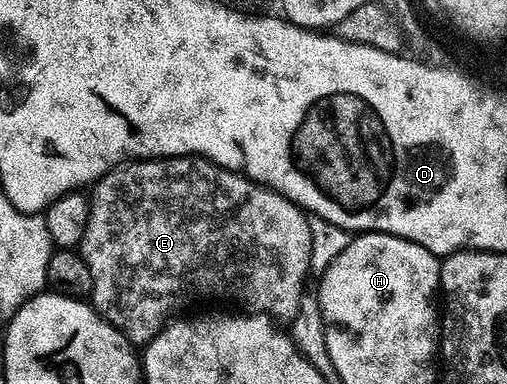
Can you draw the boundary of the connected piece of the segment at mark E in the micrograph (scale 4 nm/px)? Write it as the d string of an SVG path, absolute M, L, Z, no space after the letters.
M202 156L128 160L120 165L112 166L98 182L94 183L93 189L97 192L97 196L89 196L88 222L81 241L81 253L84 260L89 264L89 272L93 276L89 302L110 326L117 327L131 341L132 347L142 348L146 346L159 333L161 323L168 317L166 314L186 294L191 294L194 290L203 292L208 288L213 288L213 280L215 280L215 286L221 284L221 292L237 294L240 303L249 300L249 308L253 304L257 304L257 312L262 312L272 319L286 318L286 320L291 320L295 316L299 301L305 293L303 281L306 280L307 274L309 275L311 270L311 233L309 232L308 215L283 194L278 194L270 186L261 186L259 183L251 181L242 172L227 170L223 166L218 166L210 158Z

